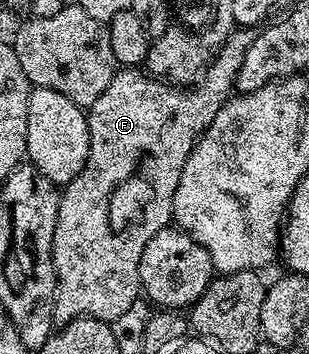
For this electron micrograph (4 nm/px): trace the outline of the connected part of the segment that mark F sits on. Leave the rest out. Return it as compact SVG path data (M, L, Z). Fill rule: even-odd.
M235 30L227 38L226 44L218 51L217 58L211 62L209 68L202 73L200 79L193 86L175 86L165 79L155 78L147 74L141 67L126 66L121 70L115 71L108 90L104 90L104 94L100 94L100 98L96 98L96 102L89 104L86 117L88 130L90 131L88 162L86 163L86 169L71 184L67 184L61 189L56 230L52 234L55 325L67 324L78 316L91 316L97 320L113 322L116 318L120 318L120 314L124 314L124 310L128 310L133 304L139 303L140 285L138 283L138 275L140 274L140 254L144 254L144 246L148 246L148 242L152 242L152 238L156 238L156 234L160 234L160 230L164 230L171 223L174 215L174 195L176 194L176 186L180 182L180 170L184 170L184 162L188 162L188 158L194 149L194 143L202 136L202 131L212 122L212 118L216 118L220 106L224 106L235 91L238 75L240 74L240 66L244 66L244 54L248 54L248 46L252 46L254 38L255 33L253 31Z

